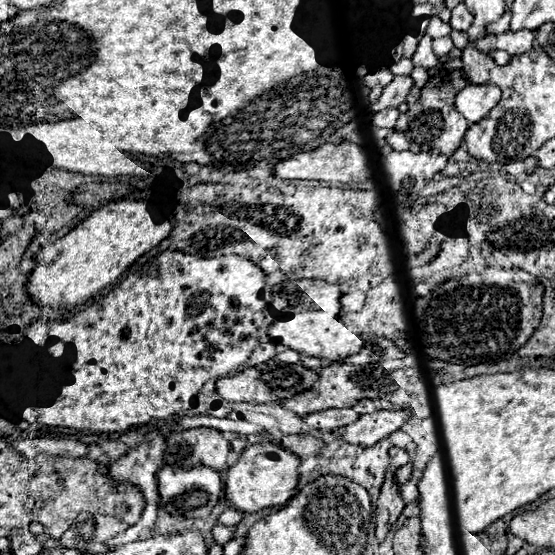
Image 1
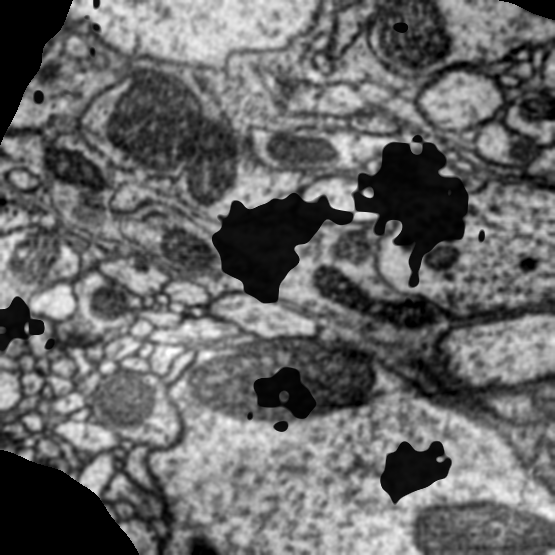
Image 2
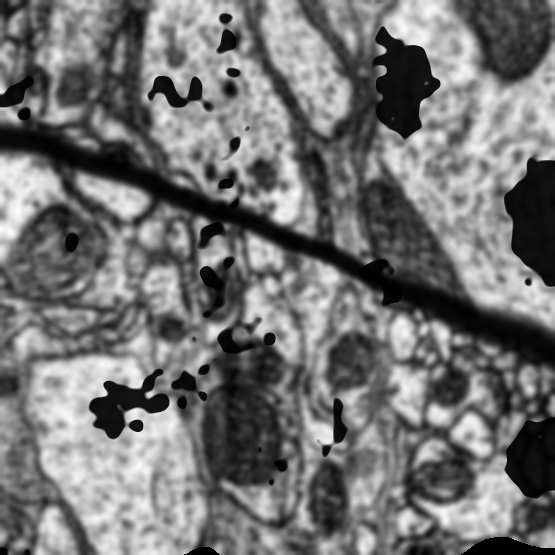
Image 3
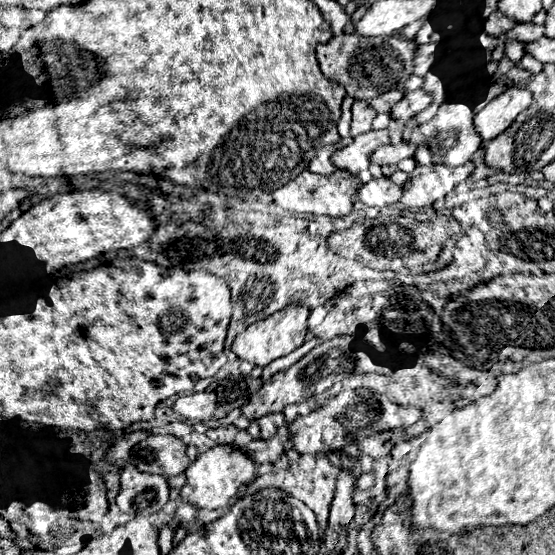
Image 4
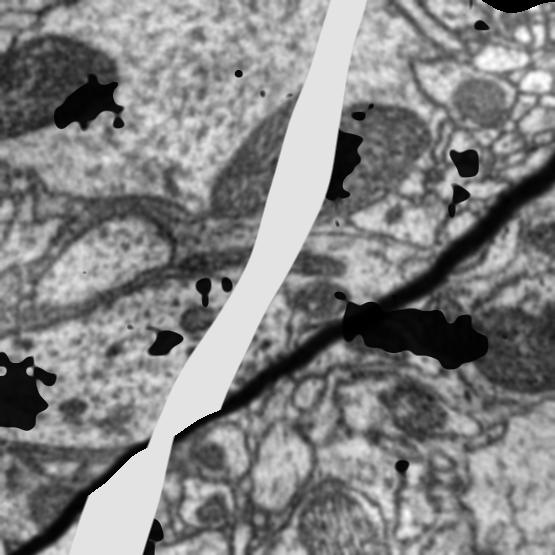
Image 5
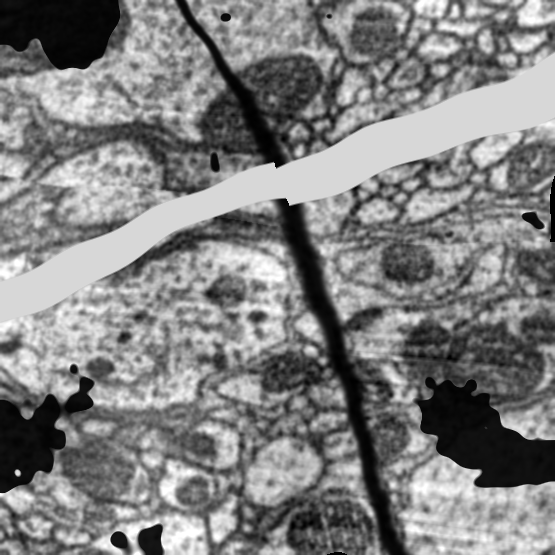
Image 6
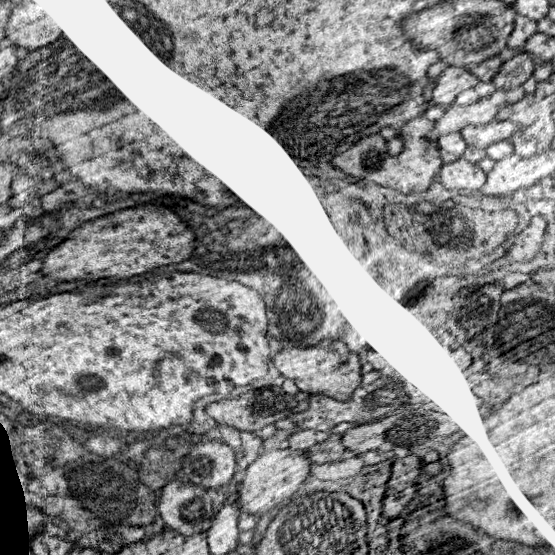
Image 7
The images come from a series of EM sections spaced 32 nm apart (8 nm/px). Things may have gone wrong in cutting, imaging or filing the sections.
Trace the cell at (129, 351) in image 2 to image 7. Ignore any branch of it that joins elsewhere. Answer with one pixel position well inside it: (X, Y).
(519, 70)

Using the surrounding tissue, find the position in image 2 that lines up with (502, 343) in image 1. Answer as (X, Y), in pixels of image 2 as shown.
(139, 90)

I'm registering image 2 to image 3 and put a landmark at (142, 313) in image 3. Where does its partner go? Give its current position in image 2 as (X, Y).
(317, 75)

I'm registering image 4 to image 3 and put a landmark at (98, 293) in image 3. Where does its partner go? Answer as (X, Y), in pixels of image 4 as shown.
(315, 496)

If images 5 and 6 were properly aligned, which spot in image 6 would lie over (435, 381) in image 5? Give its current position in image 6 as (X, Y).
(409, 409)

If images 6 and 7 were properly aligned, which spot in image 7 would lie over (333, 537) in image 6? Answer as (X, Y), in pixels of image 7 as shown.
(318, 531)

